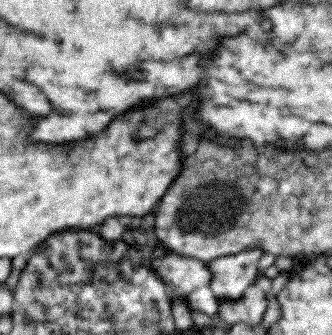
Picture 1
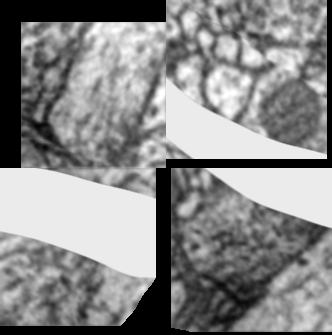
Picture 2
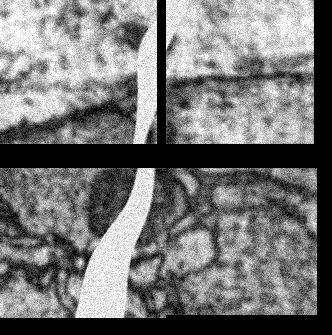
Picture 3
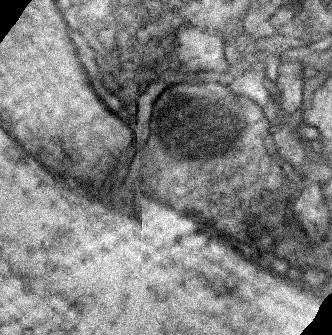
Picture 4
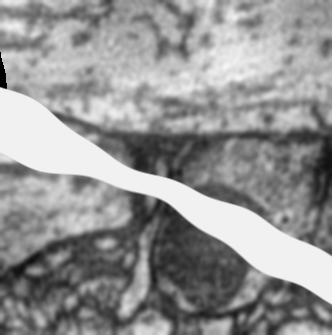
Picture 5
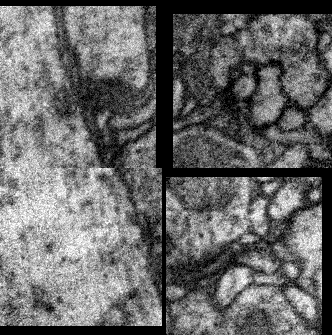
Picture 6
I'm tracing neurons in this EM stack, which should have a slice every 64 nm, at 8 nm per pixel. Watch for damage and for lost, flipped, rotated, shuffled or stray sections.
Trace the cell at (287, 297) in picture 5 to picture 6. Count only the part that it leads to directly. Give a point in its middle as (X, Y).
(259, 221)

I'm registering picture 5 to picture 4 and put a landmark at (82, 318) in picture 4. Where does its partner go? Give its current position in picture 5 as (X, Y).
(266, 13)

